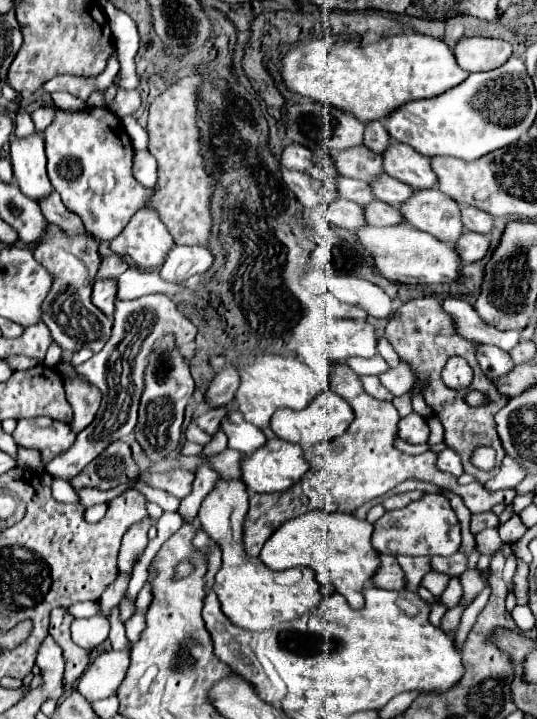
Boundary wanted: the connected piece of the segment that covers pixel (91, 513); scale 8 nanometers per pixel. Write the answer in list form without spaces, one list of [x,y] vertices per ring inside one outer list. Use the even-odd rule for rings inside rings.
[[[107,504],[91,506],[91,508],[87,508],[87,512],[85,512],[85,520],[87,520],[89,524],[95,524],[95,522],[99,522],[99,520],[105,516],[105,510],[107,510]]]

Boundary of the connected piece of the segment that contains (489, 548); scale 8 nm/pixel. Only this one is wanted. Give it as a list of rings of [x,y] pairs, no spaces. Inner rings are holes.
[[[485,528],[475,538],[477,538],[477,552],[481,556],[491,556],[493,558],[497,554],[503,554],[503,558],[509,558],[511,552],[513,552],[511,544],[503,542],[495,528]]]

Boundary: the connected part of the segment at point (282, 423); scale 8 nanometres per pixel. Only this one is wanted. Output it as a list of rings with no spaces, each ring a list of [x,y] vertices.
[[[325,390],[321,392],[307,408],[303,410],[291,410],[291,408],[281,408],[281,410],[275,410],[275,414],[271,416],[271,422],[269,422],[269,428],[281,438],[281,440],[287,440],[287,442],[293,442],[293,444],[299,444],[301,448],[311,448],[319,442],[325,442],[329,438],[337,438],[341,432],[347,430],[349,426],[349,420],[353,420],[353,410],[351,406],[335,392],[331,390]]]

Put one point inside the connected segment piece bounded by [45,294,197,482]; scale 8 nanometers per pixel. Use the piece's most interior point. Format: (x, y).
(117, 370)

